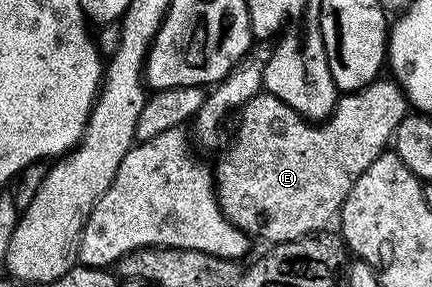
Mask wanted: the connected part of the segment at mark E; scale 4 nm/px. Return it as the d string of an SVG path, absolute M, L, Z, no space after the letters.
M377 78L357 92L343 93L326 120L306 120L286 102L282 102L267 90L261 90L250 102L239 109L240 125L236 128L236 141L224 160L214 168L216 199L221 205L240 204L239 227L252 234L260 224L260 232L268 242L303 240L337 219L340 207L346 202L346 194L362 178L362 170L374 162L393 143L396 127L409 115L407 96L395 79Z

